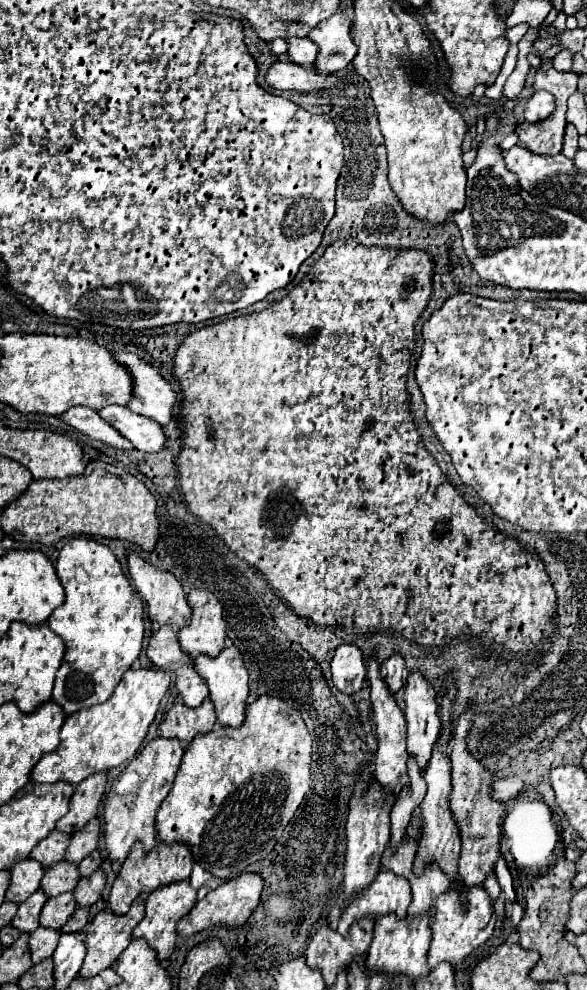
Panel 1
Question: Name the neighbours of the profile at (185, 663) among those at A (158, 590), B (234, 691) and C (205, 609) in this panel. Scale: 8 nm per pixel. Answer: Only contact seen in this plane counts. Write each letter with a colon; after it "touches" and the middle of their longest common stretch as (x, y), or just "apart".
A: touches (170, 625)
B: touches (200, 676)
C: touches (180, 647)

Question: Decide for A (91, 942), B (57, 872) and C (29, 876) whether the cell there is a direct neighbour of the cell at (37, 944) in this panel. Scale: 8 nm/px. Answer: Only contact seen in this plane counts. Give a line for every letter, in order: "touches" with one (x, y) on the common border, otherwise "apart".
A: apart
B: apart
C: apart

